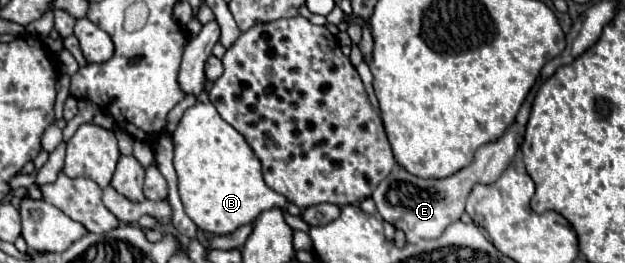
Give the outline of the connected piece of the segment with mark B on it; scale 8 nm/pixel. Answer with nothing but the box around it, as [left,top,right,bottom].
[173,103,299,235]

